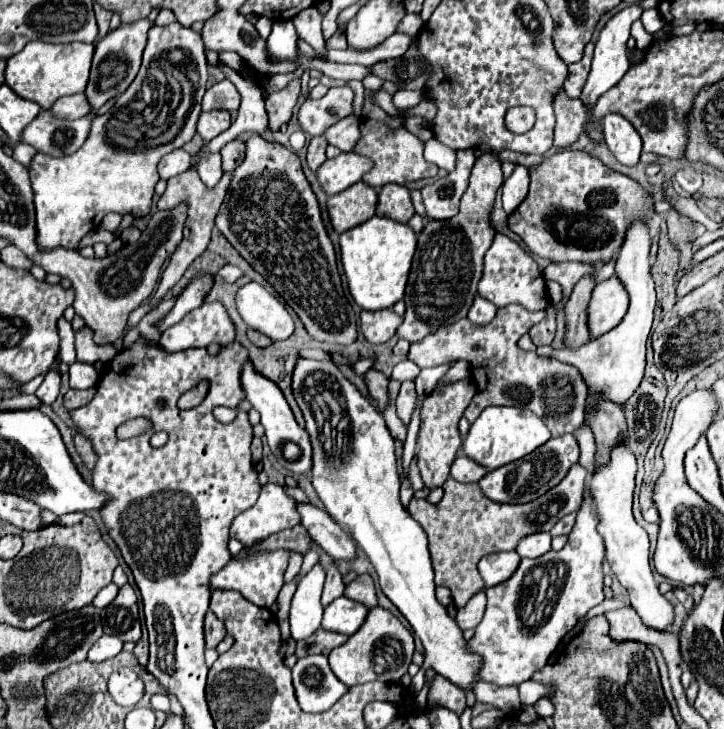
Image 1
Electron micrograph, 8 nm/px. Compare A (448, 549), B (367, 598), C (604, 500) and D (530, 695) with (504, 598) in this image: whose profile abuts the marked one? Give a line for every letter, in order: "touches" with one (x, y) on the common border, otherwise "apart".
A: touches (582, 500)
B: apart
C: touches (597, 524)
D: touches (524, 681)

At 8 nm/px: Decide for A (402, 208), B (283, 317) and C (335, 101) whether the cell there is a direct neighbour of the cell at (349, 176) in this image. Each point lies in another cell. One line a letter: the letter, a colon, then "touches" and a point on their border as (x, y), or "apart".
A: apart
B: apart
C: apart

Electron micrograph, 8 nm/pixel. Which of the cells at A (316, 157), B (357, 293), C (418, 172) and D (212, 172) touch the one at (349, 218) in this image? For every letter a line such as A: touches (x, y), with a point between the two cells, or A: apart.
A: apart
B: touches (357, 224)
C: touches (368, 184)
D: apart

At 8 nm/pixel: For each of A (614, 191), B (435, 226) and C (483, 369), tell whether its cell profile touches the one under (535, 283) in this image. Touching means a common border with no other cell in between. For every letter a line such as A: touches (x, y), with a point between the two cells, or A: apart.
A: touches (531, 253)
B: touches (483, 263)
C: touches (522, 306)

